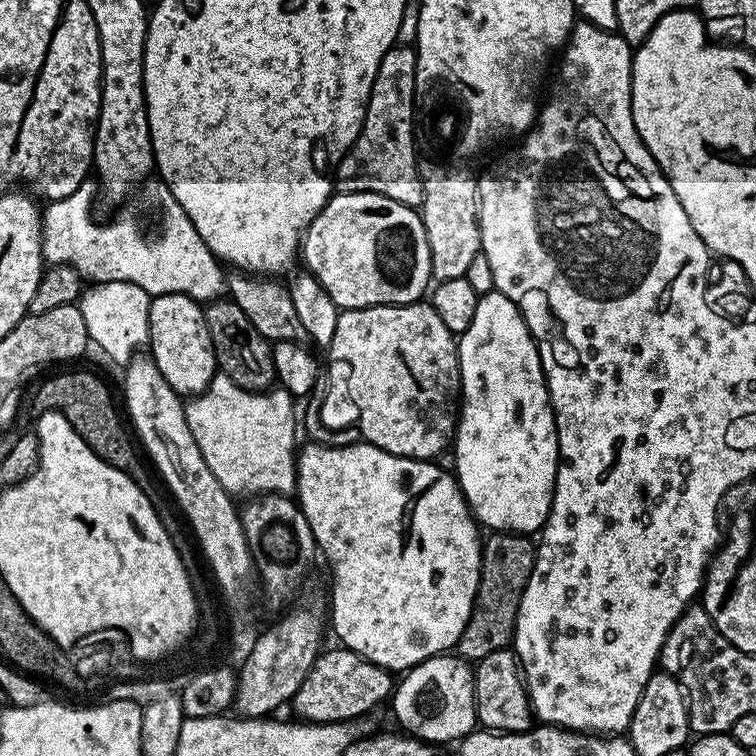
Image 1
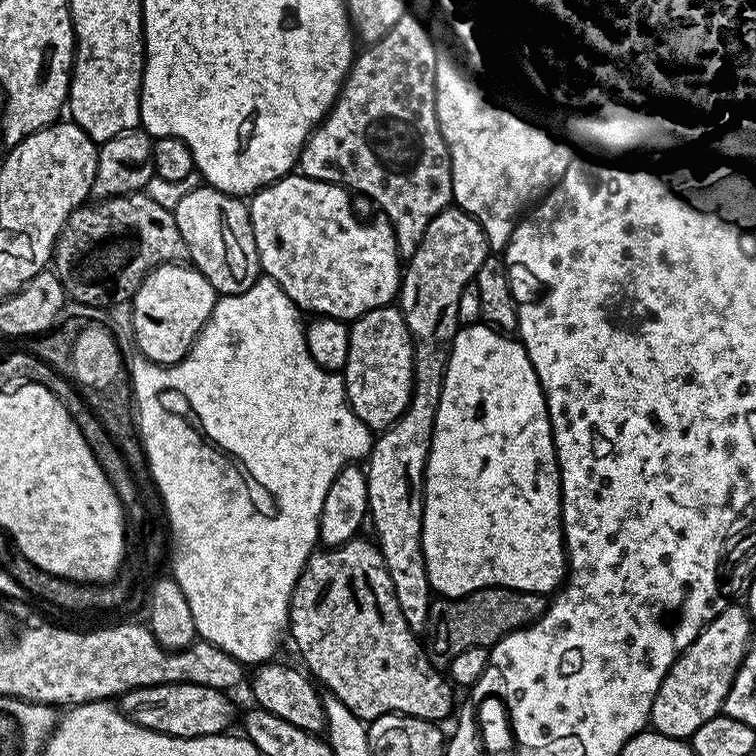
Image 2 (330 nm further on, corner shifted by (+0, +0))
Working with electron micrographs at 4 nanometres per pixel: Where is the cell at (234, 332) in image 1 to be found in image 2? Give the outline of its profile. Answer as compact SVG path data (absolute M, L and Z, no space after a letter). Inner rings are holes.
M147 191L127 192L124 196L88 202L75 208L64 224L56 246L52 249L51 267L62 282L65 293L72 296L77 305L111 310L117 304L128 304L157 264L178 264L188 260L188 247L182 242L173 209L160 206L148 196Z

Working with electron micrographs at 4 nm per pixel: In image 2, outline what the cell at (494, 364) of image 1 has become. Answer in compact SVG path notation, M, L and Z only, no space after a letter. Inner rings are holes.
M484 322L461 327L448 350L446 378L442 386L442 402L434 422L432 445L424 475L424 529L422 546L428 582L433 593L441 597L465 596L483 588L509 588L523 592L552 594L566 580L566 549L564 547L564 521L560 519L560 468L556 465L556 443L552 437L552 423L538 374L528 357L528 351L519 339L497 332Z

